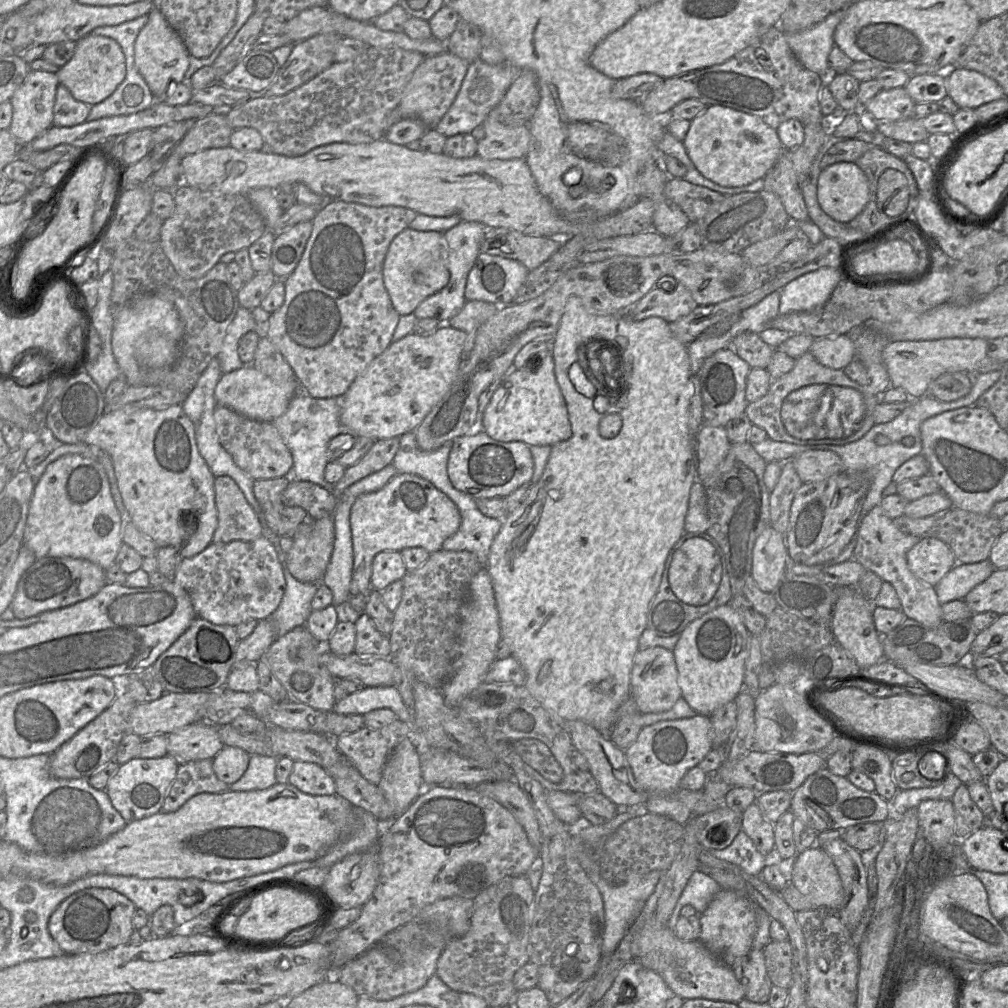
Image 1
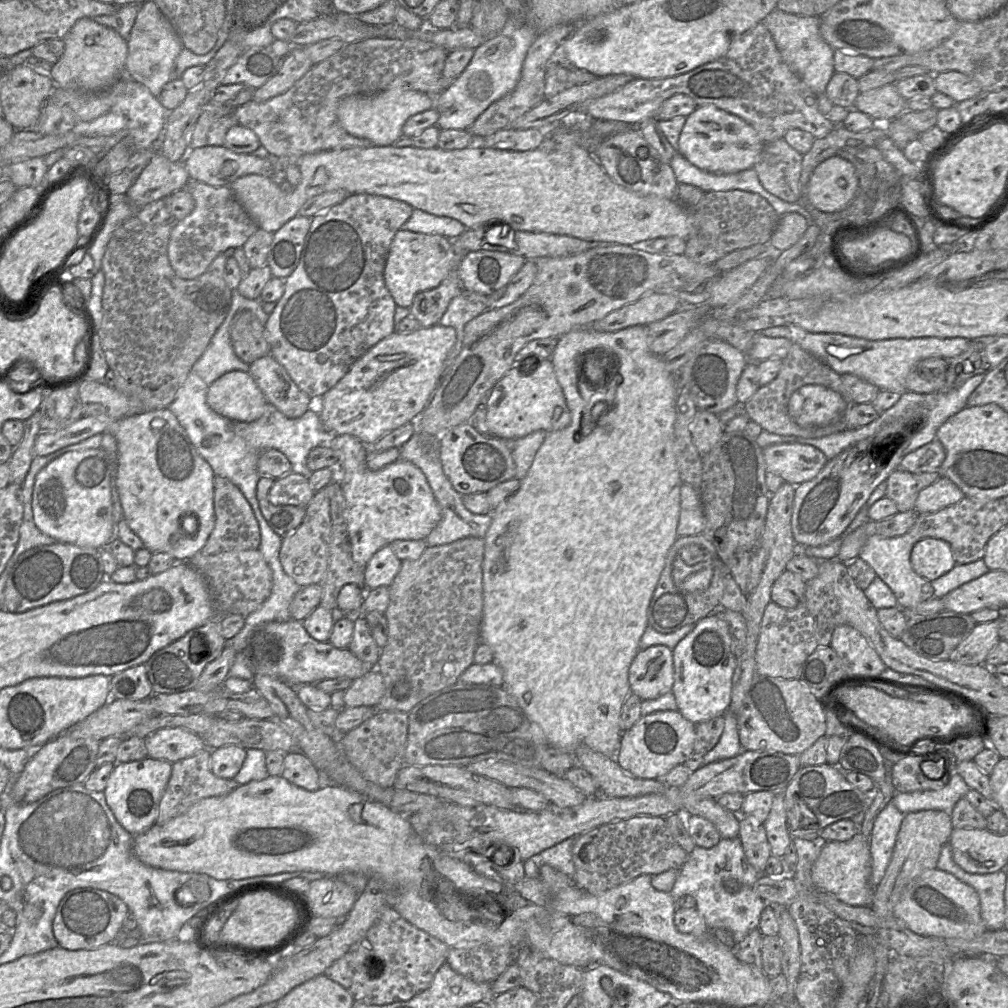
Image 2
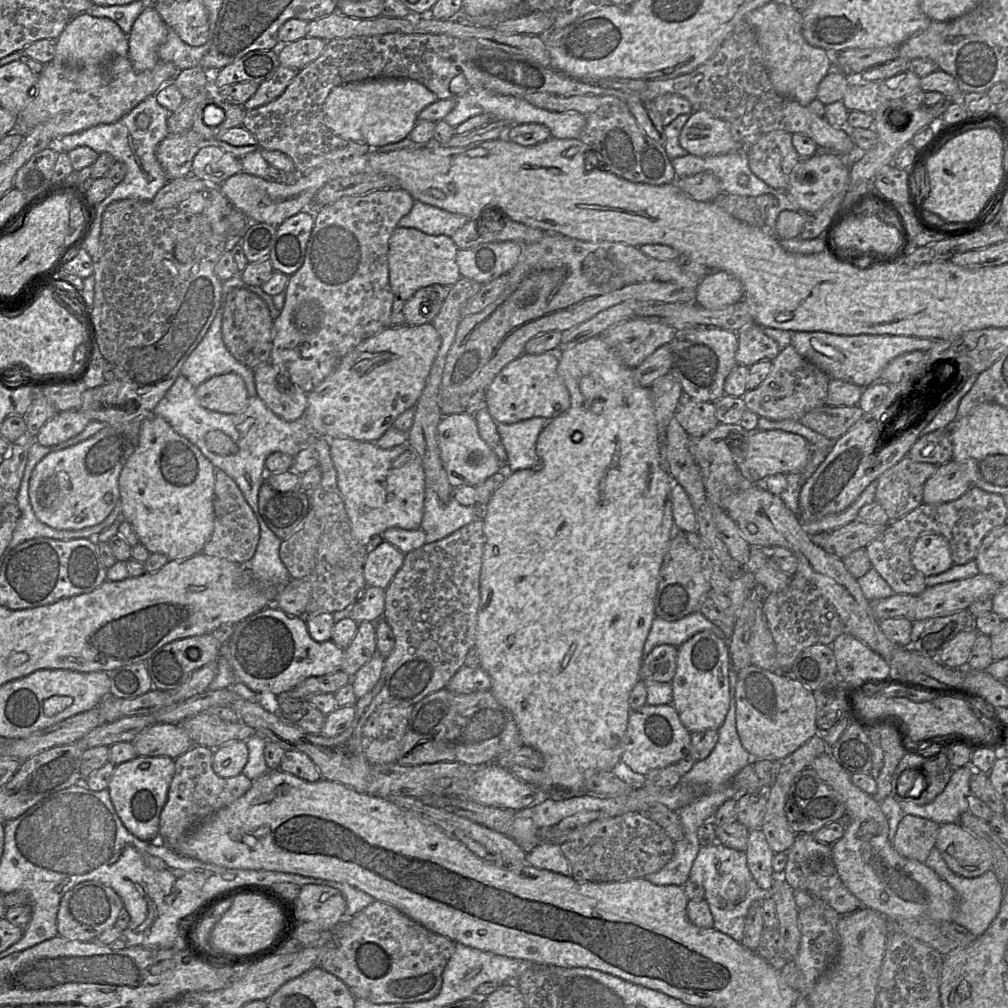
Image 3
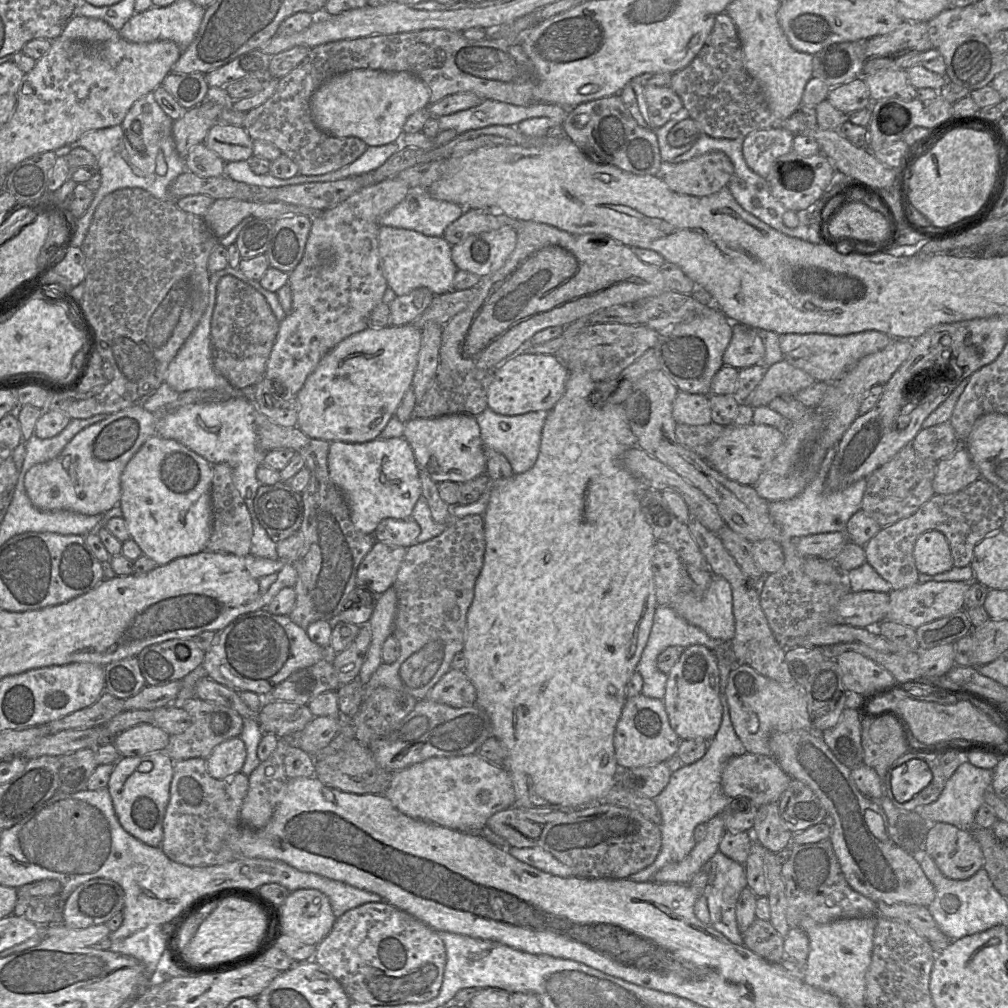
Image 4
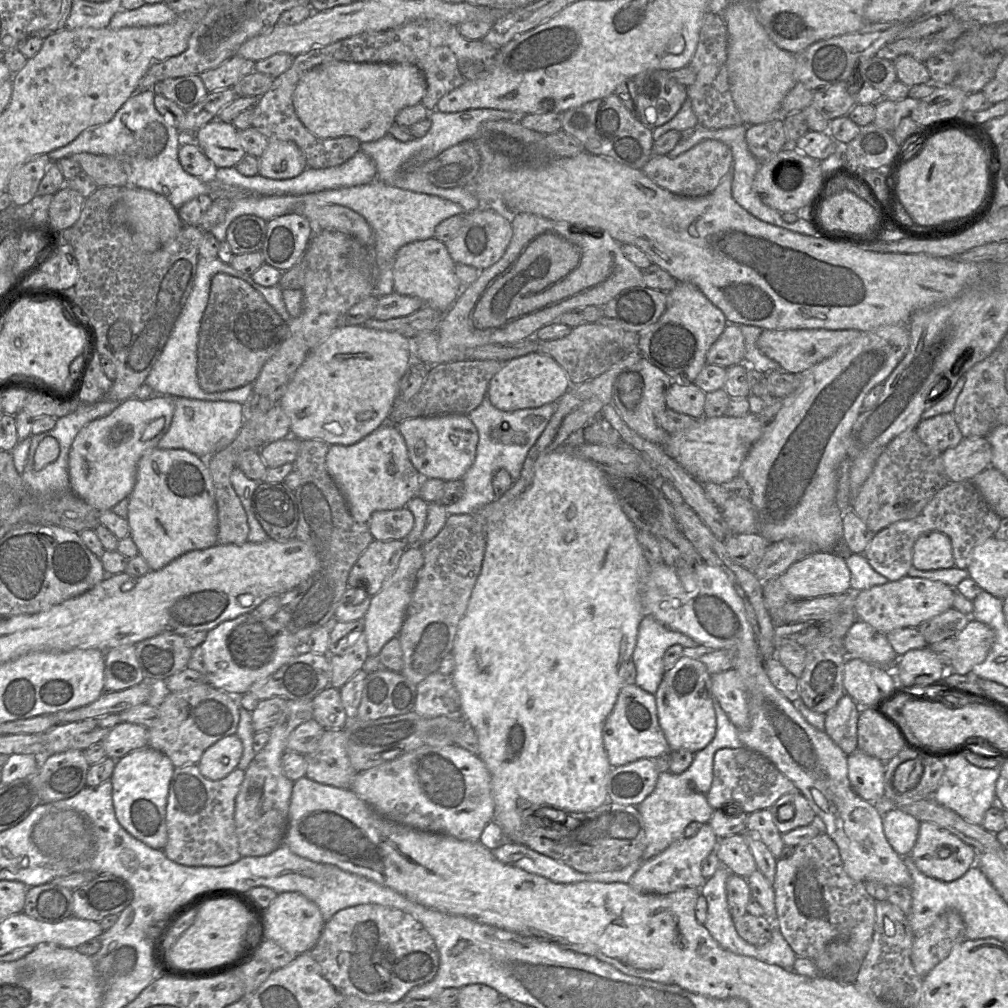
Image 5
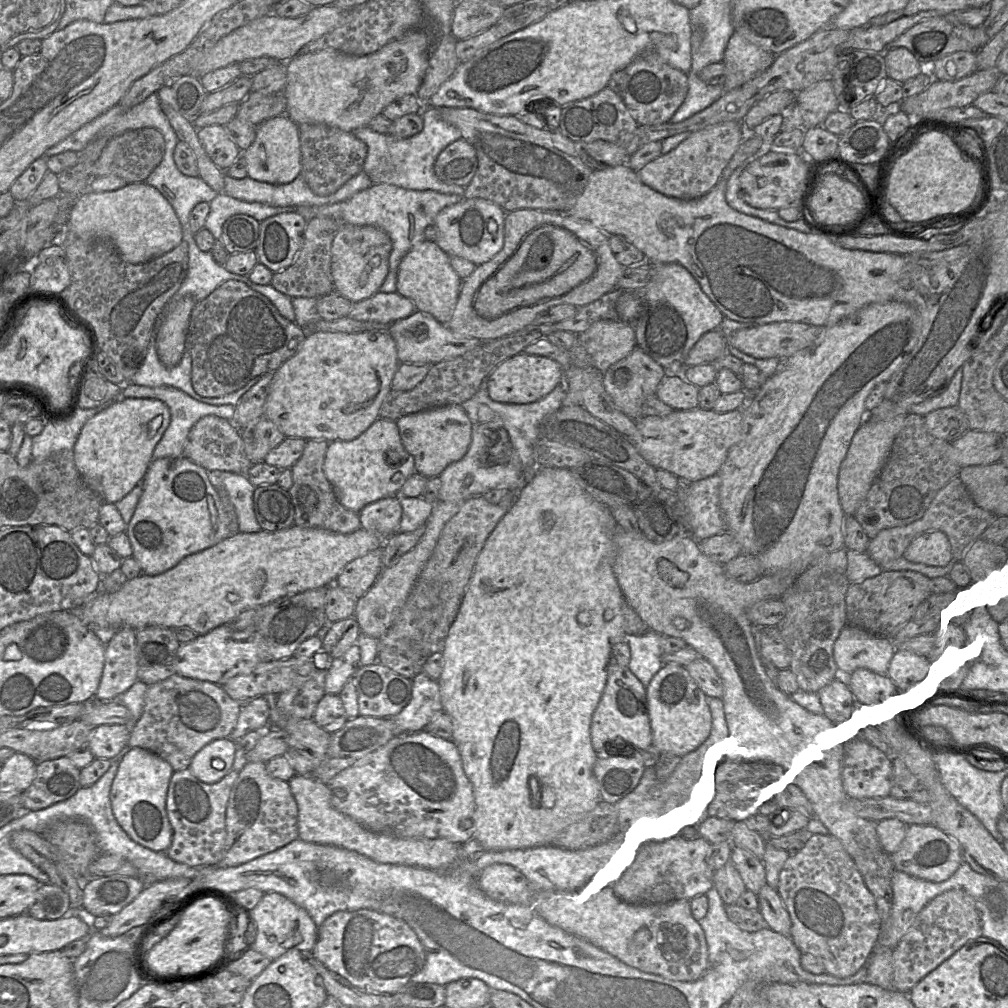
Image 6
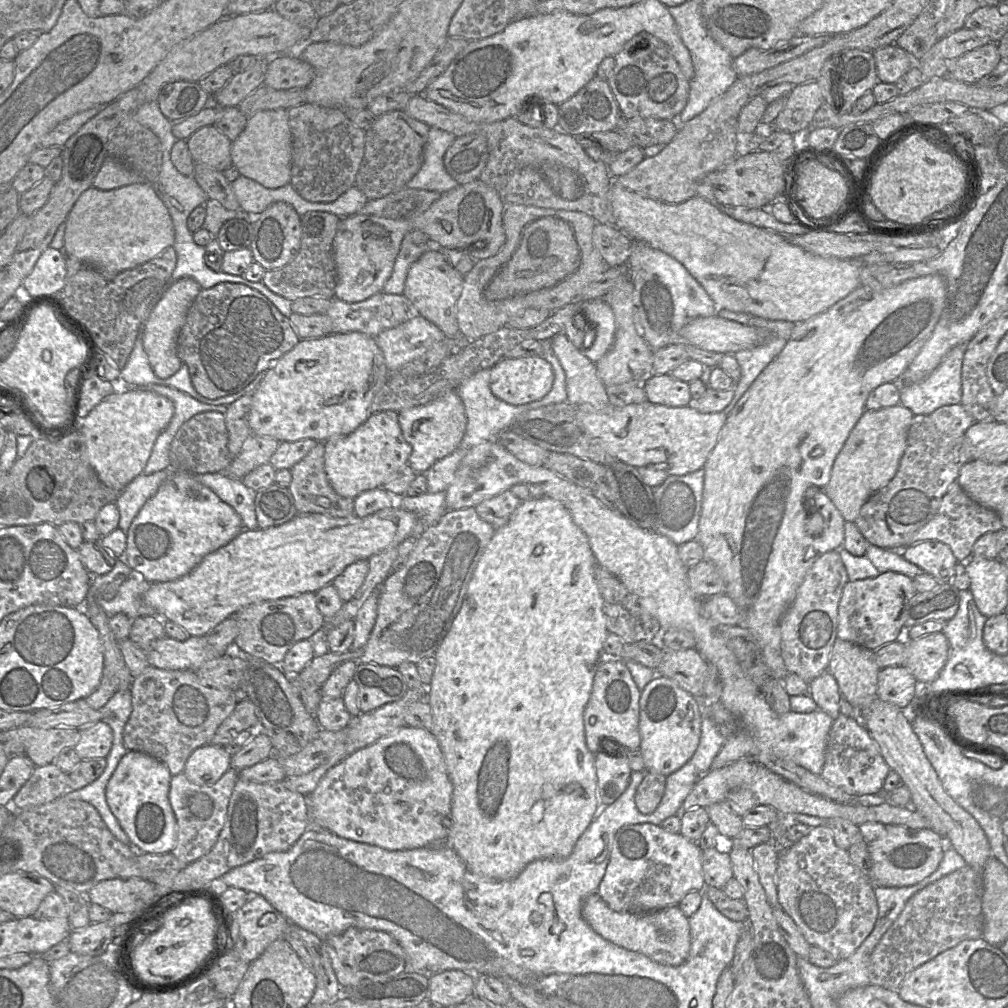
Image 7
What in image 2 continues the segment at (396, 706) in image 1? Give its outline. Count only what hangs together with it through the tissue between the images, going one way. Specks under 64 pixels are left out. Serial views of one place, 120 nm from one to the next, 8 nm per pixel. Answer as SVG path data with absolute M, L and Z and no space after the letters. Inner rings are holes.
M375 667L365 675L354 679L345 691L346 707L376 706L385 693L384 679Z

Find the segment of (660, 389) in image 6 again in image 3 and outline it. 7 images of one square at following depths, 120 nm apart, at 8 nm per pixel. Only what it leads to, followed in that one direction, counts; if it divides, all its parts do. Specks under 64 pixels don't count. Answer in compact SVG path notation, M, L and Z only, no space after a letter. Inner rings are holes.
M681 400L674 416L690 437L701 437L719 424L711 402Z

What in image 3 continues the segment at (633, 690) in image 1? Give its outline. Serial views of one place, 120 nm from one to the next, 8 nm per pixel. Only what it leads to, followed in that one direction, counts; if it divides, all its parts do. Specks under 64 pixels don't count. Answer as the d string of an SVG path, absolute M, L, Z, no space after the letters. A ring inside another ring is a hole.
M670 645L655 647L642 660L640 680L670 683L675 674L677 649Z

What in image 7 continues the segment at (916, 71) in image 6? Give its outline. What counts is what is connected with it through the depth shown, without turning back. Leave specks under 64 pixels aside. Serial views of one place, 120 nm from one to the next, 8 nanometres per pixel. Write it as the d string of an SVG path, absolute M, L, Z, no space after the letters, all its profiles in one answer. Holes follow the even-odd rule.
M887 45L873 51L878 80L895 84L915 61L905 50L895 45Z

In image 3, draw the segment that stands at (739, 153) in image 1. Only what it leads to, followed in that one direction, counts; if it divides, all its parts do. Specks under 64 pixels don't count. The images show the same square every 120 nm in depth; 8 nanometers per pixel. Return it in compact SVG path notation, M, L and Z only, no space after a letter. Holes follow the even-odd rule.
M706 110L691 112L680 132L679 144L688 154L701 157L724 155L742 148L732 134L730 123L715 117Z

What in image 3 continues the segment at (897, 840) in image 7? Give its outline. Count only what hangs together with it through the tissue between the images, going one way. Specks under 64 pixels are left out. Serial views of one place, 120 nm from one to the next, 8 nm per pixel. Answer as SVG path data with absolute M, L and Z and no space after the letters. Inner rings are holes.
M959 823L940 824L935 847L947 866L963 877L978 877L992 869L988 843Z

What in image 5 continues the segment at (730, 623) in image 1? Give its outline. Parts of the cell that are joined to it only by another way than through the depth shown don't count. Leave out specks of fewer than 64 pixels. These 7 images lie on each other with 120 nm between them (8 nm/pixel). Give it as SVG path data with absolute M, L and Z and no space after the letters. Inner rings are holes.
M683 655L672 668L665 671L655 699L658 722L670 750L687 750L695 754L713 740L716 733L716 713L712 700L711 674L703 663Z

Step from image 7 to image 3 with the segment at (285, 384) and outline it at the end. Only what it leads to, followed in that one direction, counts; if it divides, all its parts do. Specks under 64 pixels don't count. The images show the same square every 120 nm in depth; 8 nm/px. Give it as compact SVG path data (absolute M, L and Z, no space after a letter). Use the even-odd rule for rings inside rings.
M431 323L381 330L348 352L336 369L307 393L303 419L314 434L330 440L376 442L401 413L415 408L440 345L440 335Z

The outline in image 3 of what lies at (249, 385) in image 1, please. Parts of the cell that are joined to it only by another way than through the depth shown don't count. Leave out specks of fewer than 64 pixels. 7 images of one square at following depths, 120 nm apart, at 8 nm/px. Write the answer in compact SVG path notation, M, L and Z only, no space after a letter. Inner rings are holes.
M237 374L214 376L196 387L200 406L223 414L240 414L248 406L248 392L244 380Z

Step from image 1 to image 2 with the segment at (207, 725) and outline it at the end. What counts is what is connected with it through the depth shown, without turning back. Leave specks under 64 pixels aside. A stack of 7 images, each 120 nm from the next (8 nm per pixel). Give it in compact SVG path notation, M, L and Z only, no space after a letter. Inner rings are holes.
M181 727L160 728L144 738L148 757L170 763L188 758L206 748L201 735Z

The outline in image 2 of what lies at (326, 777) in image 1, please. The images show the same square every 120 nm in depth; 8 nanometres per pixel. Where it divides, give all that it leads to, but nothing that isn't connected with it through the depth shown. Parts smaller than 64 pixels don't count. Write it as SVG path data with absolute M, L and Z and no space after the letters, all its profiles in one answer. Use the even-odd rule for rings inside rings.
M299 750L285 754L281 776L308 791L316 791L321 788L319 771L310 759Z

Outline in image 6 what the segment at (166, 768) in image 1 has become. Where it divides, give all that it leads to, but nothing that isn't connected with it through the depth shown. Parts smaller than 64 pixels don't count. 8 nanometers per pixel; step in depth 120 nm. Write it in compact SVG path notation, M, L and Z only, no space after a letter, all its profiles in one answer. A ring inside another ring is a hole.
M140 747L130 748L119 763L110 790L112 812L118 824L133 841L155 852L166 852L172 843L166 798L173 773L172 766L158 755Z

